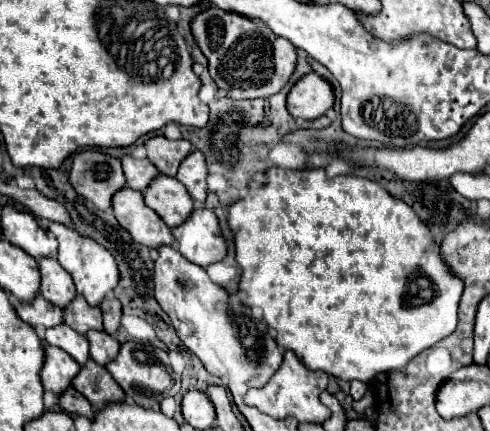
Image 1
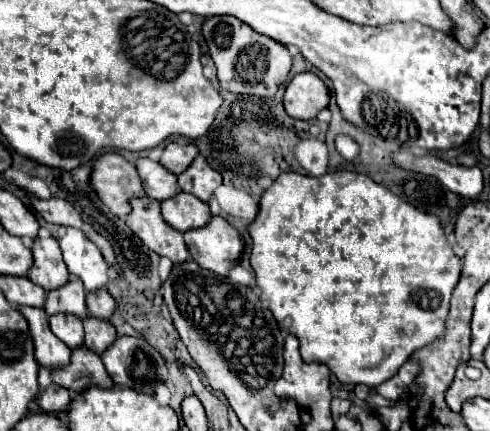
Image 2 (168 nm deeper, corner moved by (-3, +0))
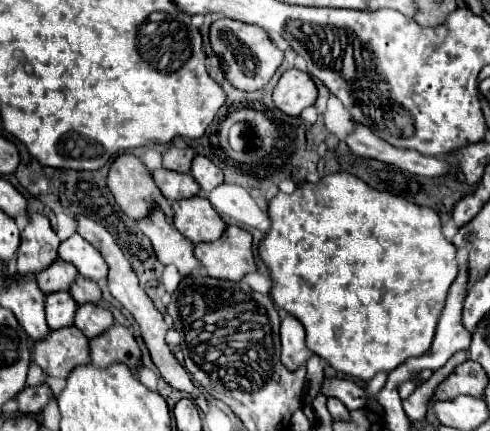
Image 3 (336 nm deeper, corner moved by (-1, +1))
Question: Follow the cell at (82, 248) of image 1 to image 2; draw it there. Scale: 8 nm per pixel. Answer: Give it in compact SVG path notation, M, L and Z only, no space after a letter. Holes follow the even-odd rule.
M67 228L65 236L59 238L63 258L69 274L83 280L87 292L105 288L109 282L109 266L103 260L99 248L87 240L81 230Z

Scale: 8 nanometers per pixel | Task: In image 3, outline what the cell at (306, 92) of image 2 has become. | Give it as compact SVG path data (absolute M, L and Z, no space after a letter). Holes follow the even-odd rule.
M289 69L281 75L275 91L273 91L275 107L287 115L299 117L303 109L313 107L317 101L317 85L313 83L309 73L299 69Z

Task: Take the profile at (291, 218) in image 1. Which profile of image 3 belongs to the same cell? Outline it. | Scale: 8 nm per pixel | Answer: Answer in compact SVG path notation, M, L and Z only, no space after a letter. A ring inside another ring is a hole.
M341 171L341 173L325 175L323 179L319 179L319 183L303 183L291 195L279 191L269 201L269 219L271 219L271 229L259 241L259 257L267 265L271 281L273 281L269 295L279 309L285 309L289 315L293 315L295 319L301 321L301 325L305 327L305 333L307 333L307 337L305 337L307 349L311 349L315 355L325 359L337 373L369 381L379 371L389 373L397 365L401 365L405 359L423 355L431 347L437 319L441 315L441 307L445 305L445 295L449 291L449 285L457 277L457 255L455 255L457 249L451 241L445 239L445 235L441 231L439 215L433 209L419 207L419 205L415 205L403 197L391 195L387 191L377 191L377 189L369 187L365 181L361 181L359 177Z

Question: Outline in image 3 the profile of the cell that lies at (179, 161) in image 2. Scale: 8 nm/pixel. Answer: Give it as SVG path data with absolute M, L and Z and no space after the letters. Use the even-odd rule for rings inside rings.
M169 147L163 153L163 167L171 169L171 171L179 171L179 173L187 173L191 169L191 161L195 157L195 151L191 147L185 149L177 149L177 147Z

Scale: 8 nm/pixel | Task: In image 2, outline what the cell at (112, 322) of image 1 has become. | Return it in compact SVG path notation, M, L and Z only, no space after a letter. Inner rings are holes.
M101 288L99 292L89 292L87 294L87 310L89 310L91 316L109 320L111 314L115 312L115 308L117 308L117 304L105 288Z

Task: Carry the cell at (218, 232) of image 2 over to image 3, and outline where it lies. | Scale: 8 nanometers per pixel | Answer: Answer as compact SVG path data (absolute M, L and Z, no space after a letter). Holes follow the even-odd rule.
M229 225L217 241L197 243L195 257L205 267L207 275L227 281L241 281L243 275L255 271L251 241L253 239L245 229Z

